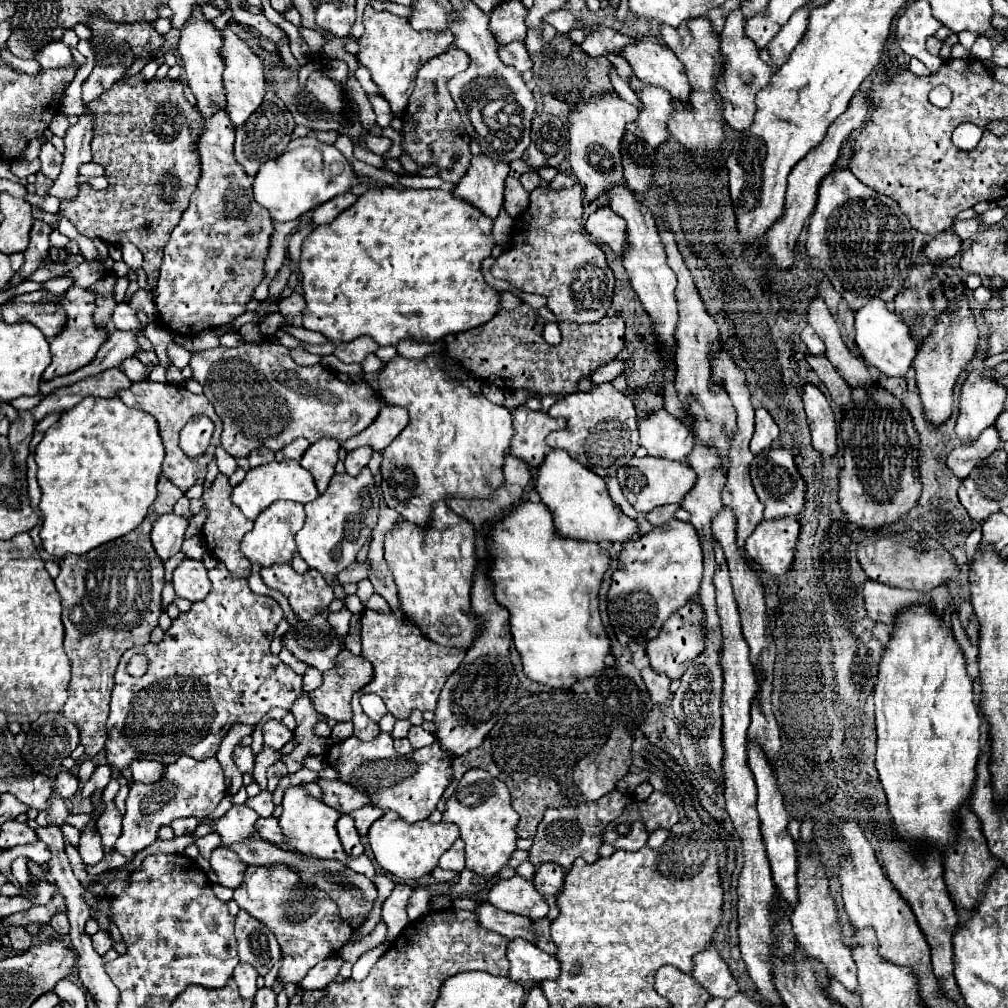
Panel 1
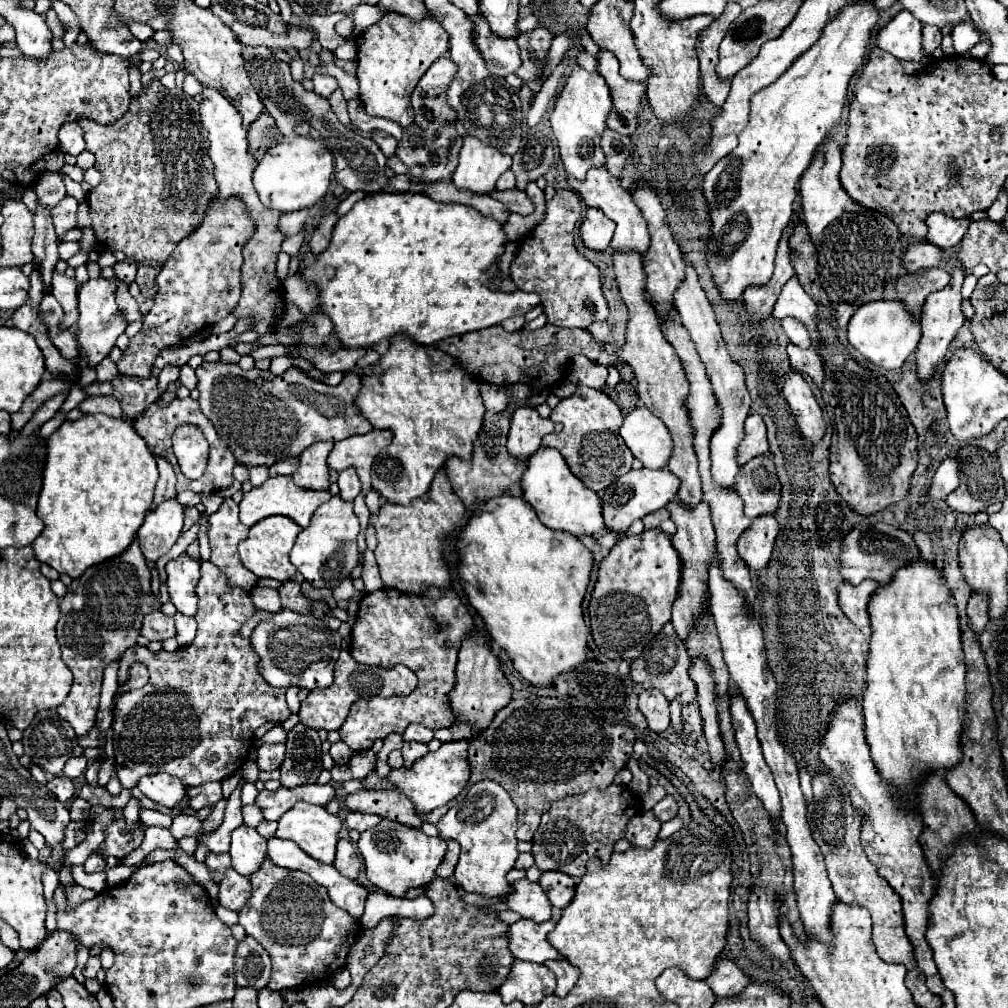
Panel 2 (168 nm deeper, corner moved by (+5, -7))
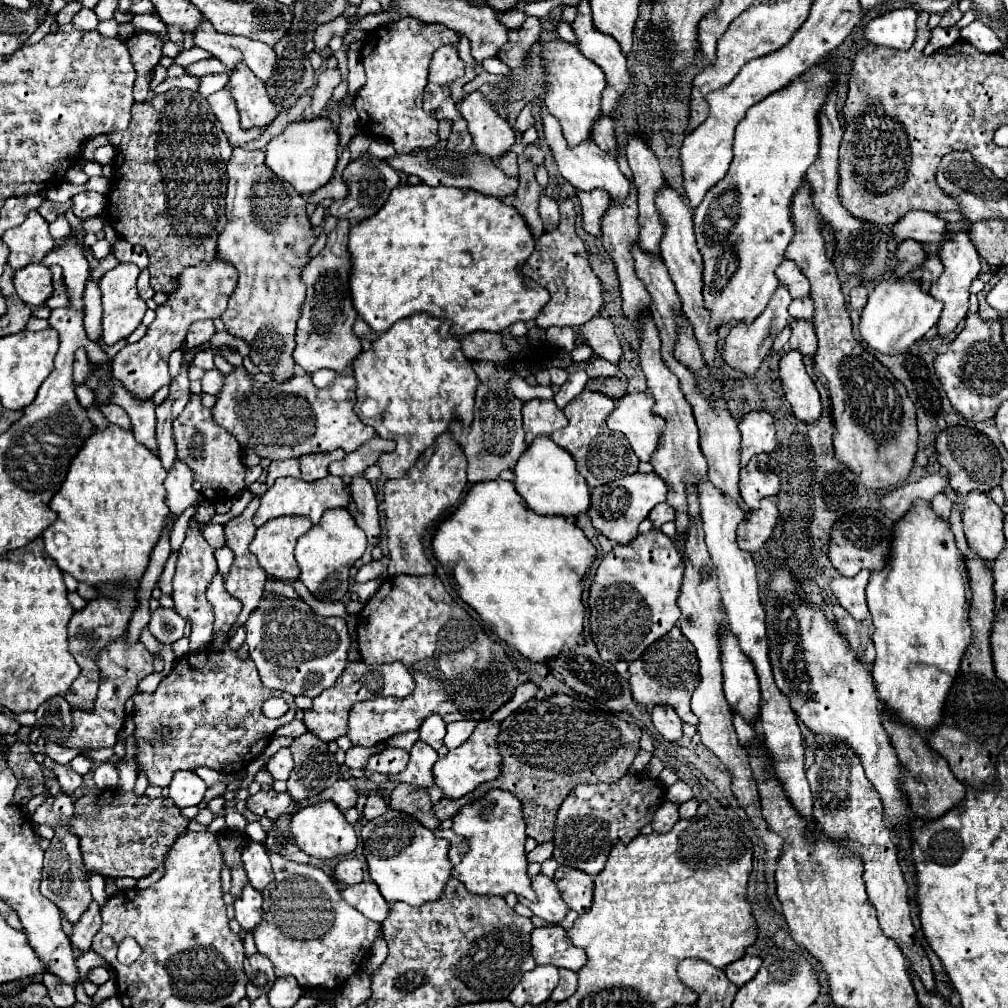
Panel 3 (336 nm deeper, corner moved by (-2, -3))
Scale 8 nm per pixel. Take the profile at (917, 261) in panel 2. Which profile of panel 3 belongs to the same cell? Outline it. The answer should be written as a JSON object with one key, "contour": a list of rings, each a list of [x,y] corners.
{"contour":[[[904,240],[896,248],[896,266],[892,268],[892,272],[896,276],[904,278],[912,268],[916,268],[918,264],[922,264],[924,258],[926,258],[926,252],[924,252],[924,248],[922,248],[920,242]]]}

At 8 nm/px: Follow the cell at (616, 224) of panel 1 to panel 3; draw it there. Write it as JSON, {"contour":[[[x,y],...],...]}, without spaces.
{"contour":[[[596,188],[592,192],[582,192],[578,190],[578,200],[582,204],[582,220],[584,220],[584,230],[592,236],[600,236],[600,222],[602,222],[602,216],[608,208],[608,202],[610,202],[610,196],[608,192]]]}

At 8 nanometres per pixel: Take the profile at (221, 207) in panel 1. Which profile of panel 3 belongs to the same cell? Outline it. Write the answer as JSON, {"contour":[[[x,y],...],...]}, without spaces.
{"contour":[[[216,258],[212,262],[186,268],[180,274],[178,282],[178,290],[168,296],[168,302],[164,306],[156,310],[156,320],[150,324],[146,336],[136,344],[126,344],[112,360],[112,374],[140,402],[150,400],[158,388],[172,382],[168,374],[168,356],[172,350],[180,348],[180,342],[184,342],[186,338],[188,326],[198,320],[220,318],[220,314],[226,310],[232,288],[236,288],[236,270],[232,270],[232,264]]]}

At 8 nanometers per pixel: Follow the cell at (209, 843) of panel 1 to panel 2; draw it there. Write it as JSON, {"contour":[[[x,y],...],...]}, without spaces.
{"contour":[[[207,852],[205,864],[211,872],[211,878],[215,882],[221,880],[221,876],[225,874],[225,868],[229,868],[229,854],[217,854],[217,852]]]}

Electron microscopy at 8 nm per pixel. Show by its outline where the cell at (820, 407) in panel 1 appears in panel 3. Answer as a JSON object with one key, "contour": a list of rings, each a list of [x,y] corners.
{"contour":[[[790,350],[780,360],[780,380],[792,414],[802,422],[816,422],[822,412],[820,394],[806,372],[804,358],[798,350]]]}

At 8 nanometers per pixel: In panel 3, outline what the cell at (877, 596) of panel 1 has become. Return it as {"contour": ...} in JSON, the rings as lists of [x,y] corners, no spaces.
{"contour":[[[862,570],[854,578],[838,576],[830,582],[830,590],[836,596],[838,604],[856,620],[866,620],[870,616],[866,596],[864,596],[864,588],[868,584],[868,578],[870,578],[870,572]]]}

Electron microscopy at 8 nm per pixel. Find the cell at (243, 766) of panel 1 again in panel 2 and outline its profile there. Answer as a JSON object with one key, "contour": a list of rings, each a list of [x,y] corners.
{"contour":[[[201,562],[201,580],[197,584],[199,610],[197,636],[189,646],[175,652],[159,650],[151,652],[143,646],[133,646],[119,660],[119,676],[127,676],[127,668],[133,662],[143,662],[149,668],[149,682],[139,690],[117,692],[113,706],[113,750],[115,750],[115,774],[123,788],[137,786],[137,780],[145,774],[167,772],[177,776],[185,786],[201,786],[211,780],[225,780],[233,776],[251,750],[253,732],[267,724],[281,724],[289,718],[291,710],[285,700],[285,688],[275,688],[265,682],[259,672],[259,656],[251,646],[251,638],[243,638],[239,630],[257,612],[251,594],[243,588],[233,588],[227,576],[213,564]]]}

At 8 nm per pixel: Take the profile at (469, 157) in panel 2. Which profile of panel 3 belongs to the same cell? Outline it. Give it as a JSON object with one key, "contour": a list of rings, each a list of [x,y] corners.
{"contour":[[[474,90],[464,96],[460,112],[468,124],[474,146],[480,154],[498,160],[500,154],[508,152],[516,140],[512,126],[500,116],[494,106],[482,96],[480,90]]]}

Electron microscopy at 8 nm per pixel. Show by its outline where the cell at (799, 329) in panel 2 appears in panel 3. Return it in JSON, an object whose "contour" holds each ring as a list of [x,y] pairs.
{"contour":[[[798,298],[798,300],[792,300],[790,306],[788,306],[788,312],[792,318],[812,318],[814,314],[814,306],[812,306],[812,300],[810,298]]]}

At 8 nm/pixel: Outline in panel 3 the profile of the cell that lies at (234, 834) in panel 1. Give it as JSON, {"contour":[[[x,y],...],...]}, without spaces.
{"contour":[[[248,842],[248,846],[244,848],[242,860],[244,860],[244,868],[248,872],[250,884],[258,892],[262,892],[272,882],[272,876],[274,876],[266,848],[258,842]]]}

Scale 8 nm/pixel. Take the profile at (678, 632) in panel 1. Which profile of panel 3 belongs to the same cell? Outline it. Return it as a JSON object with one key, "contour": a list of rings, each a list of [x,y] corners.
{"contour":[[[674,626],[666,636],[656,640],[638,660],[630,662],[628,666],[628,684],[632,690],[632,698],[640,706],[672,706],[682,722],[686,724],[698,724],[696,716],[690,710],[690,696],[698,686],[700,672],[698,672],[698,660],[692,642],[680,632],[678,626]]]}

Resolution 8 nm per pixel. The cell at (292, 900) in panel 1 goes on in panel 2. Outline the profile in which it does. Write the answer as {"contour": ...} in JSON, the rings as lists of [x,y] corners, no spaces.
{"contour":[[[269,858],[249,876],[253,894],[249,902],[239,910],[239,924],[249,936],[259,940],[259,944],[273,958],[273,972],[269,978],[269,990],[291,990],[303,984],[311,984],[329,974],[335,974],[343,964],[333,964],[337,960],[339,948],[347,942],[349,946],[357,938],[361,926],[343,908],[335,906],[311,876],[275,866]]]}

